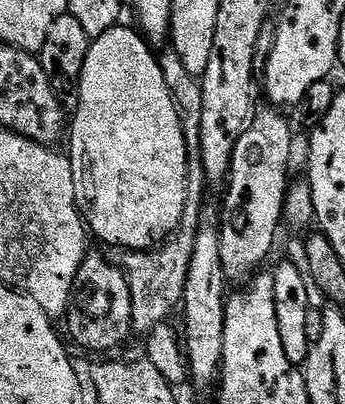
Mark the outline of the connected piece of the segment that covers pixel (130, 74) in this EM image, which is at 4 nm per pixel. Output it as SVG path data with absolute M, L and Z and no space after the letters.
M116 26L105 34L94 37L91 48L85 58L85 66L79 75L79 107L74 109L73 119L69 124L69 140L71 136L71 152L69 159L73 170L73 194L79 215L87 225L90 235L95 236L103 244L112 244L115 248L123 248L127 252L145 252L163 243L178 228L187 197L187 143L179 117L179 107L173 102L173 94L169 94L169 86L165 86L165 74L158 55L154 56L152 45L134 27Z

